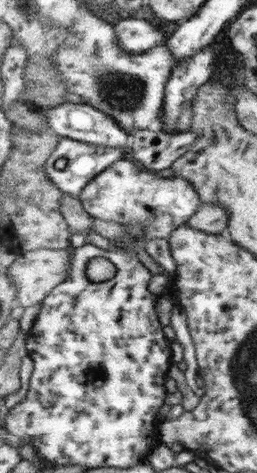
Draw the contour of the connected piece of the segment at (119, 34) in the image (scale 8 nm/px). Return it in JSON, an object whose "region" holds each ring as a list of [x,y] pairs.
{"region":[[[125,16],[117,24],[116,37],[120,46],[130,54],[141,54],[166,42],[167,36],[155,24],[145,19],[131,20]]]}

